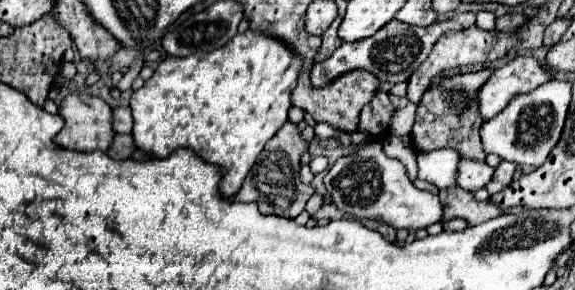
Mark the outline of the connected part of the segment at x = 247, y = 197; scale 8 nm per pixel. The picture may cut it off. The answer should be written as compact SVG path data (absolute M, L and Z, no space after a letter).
M287 120L285 126L279 128L279 132L267 142L267 146L263 148L263 154L259 154L253 170L247 174L241 190L233 196L233 200L257 202L263 214L277 214L285 218L295 218L297 214L301 214L305 210L307 200L315 192L311 186L305 186L299 180L299 160L301 160L301 154L309 152L309 146L311 144L303 140L297 124Z

